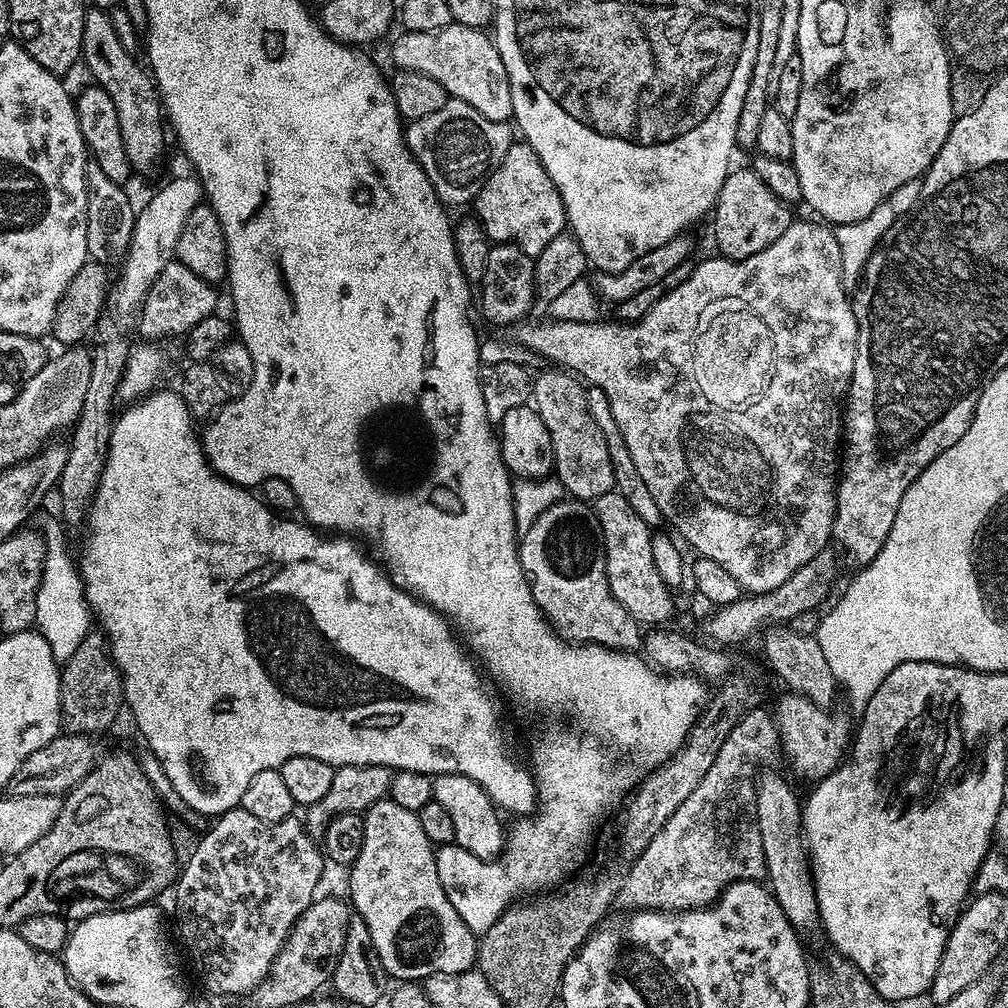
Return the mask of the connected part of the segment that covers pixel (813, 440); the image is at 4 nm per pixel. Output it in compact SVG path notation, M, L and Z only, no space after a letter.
M797 219L766 250L754 254L745 260L730 260L727 258L715 258L716 260L704 260L701 264L697 263L693 267L690 278L682 282L674 290L670 290L640 320L635 322L615 322L616 324L600 324L596 320L590 322L566 322L565 320L553 320L545 318L537 324L521 322L515 325L515 343L522 347L529 348L536 352L541 361L548 362L553 360L553 365L567 370L577 377L583 378L589 385L601 387L606 399L610 402L610 411L614 420L618 424L622 438L625 439L626 447L630 450L630 455L634 460L634 465L638 468L638 473L646 482L647 489L650 490L651 497L658 504L662 516L672 514L672 486L678 488L682 482L684 468L744 468L744 476L754 476L756 474L756 464L766 464L772 466L776 474L776 498L780 498L780 504L776 506L786 506L784 500L792 498L792 514L788 514L790 522L790 532L792 534L790 542L786 544L784 550L780 550L770 562L764 566L754 566L754 562L748 566L744 564L726 564L730 573L730 578L734 578L740 583L741 589L745 593L764 593L774 590L775 587L782 585L796 570L801 570L806 562L820 551L829 547L832 540L832 523L836 517L836 486L838 483L838 453L842 448L842 401L848 391L848 383L854 374L854 354L858 350L858 322L852 309L849 289L844 287L842 282L842 250L838 250L838 238L835 231L827 223L815 222L811 224L808 220Z

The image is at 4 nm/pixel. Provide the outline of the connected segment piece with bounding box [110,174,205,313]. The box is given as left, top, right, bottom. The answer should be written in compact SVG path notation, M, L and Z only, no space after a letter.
M195 175L176 176L168 180L144 205L139 205L136 213L134 234L130 238L128 254L119 265L120 277L115 277L110 288L110 304L120 312L135 313L143 304L154 278L162 274L162 266L166 266L176 255L178 234L182 234L182 226L190 210L205 199L204 188Z

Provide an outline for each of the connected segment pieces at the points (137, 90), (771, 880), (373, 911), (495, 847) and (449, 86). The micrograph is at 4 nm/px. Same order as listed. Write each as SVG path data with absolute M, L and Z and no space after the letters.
M85 11L83 67L88 67L96 79L93 81L104 88L106 94L110 94L110 102L114 102L114 110L118 110L118 127L122 130L122 146L126 146L126 158L139 173L150 171L159 162L164 152L166 120L162 115L155 79L146 71L145 65L140 65L136 59L133 53L126 50L126 46L122 46L122 42L118 42L112 17L107 11Z
M759 773L756 782L756 825L762 834L766 884L782 914L786 914L788 921L797 930L808 928L812 923L815 925L820 919L816 891L812 889L809 871L805 863L803 866L800 862L802 840L797 832L801 811L801 801L796 801L791 786L778 773Z
M385 798L369 806L368 811L363 813L363 817L364 833L362 834L362 848L358 854L358 858L350 865L349 872L352 873L348 876L348 888L352 891L352 900L350 899L350 904L354 909L355 915L363 918L366 922L366 926L370 930L370 938L372 939L372 945L376 951L376 959L379 967L383 969L383 971L385 968L385 970L393 976L393 981L396 982L422 982L427 976L433 976L434 974L458 974L459 972L469 971L478 960L477 937L466 924L462 922L462 918L458 918L458 912L454 910L454 906L450 906L450 902L442 890L442 884L438 882L434 846L429 842L426 838L426 834L422 831L422 822L418 822L416 813L405 810L403 806L398 806L398 802L394 802L391 798Z
M442 774L433 779L432 798L450 814L454 822L454 842L458 847L468 850L479 860L495 860L503 853L506 828L500 825L501 813L484 788L462 774Z
M453 22L440 32L404 32L392 44L392 60L397 69L421 72L434 78L434 82L448 91L451 99L474 106L474 110L490 118L490 122L503 124L512 120L506 66L502 66L502 58L487 31Z

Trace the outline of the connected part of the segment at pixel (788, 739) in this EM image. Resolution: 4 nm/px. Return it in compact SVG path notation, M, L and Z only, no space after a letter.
M784 694L774 707L774 719L780 732L780 752L798 775L819 782L840 767L850 748L850 728L848 732L848 724L842 717L811 704L805 696Z

